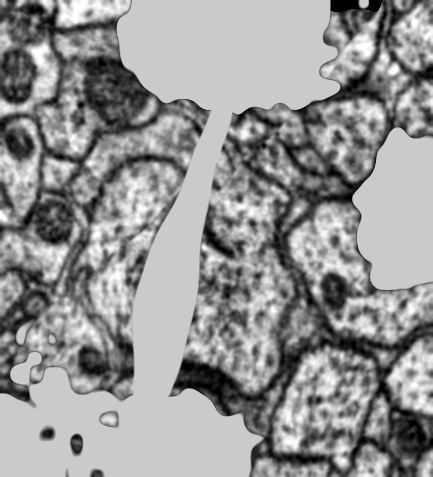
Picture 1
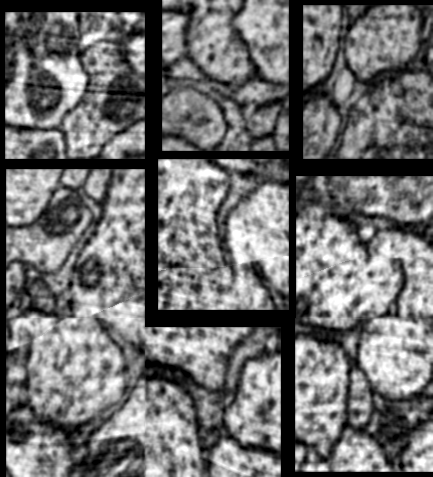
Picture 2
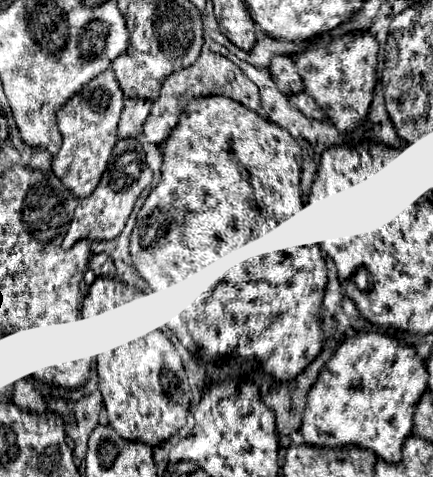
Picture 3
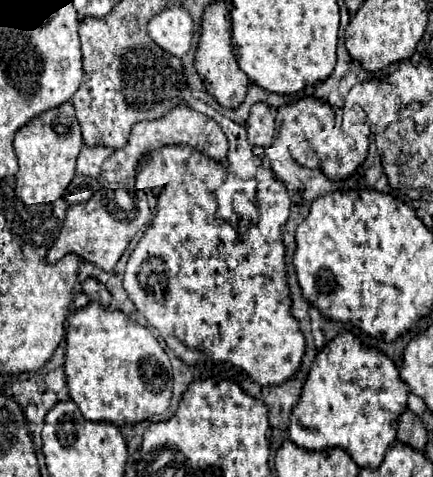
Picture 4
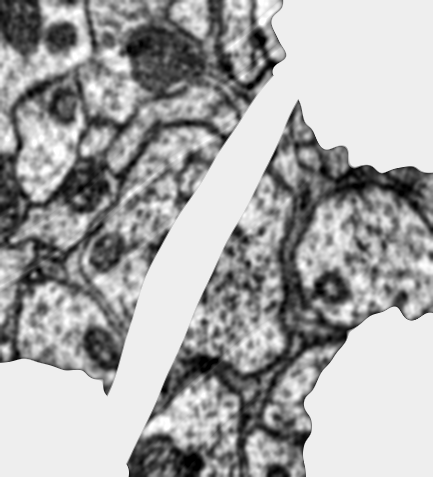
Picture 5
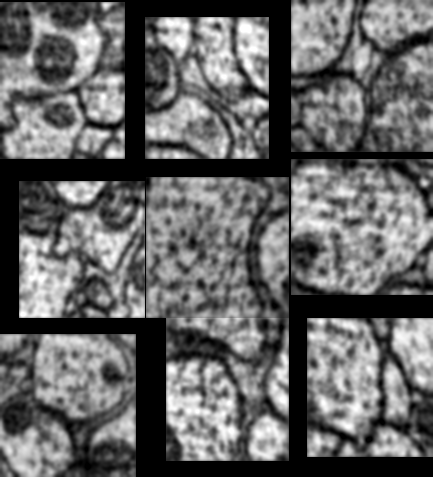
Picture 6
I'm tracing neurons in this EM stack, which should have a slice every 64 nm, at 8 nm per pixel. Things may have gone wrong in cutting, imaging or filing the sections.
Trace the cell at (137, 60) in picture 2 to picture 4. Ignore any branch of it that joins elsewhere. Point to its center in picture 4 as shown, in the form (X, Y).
(172, 30)

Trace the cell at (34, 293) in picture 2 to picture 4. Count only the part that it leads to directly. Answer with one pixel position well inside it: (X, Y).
(97, 291)

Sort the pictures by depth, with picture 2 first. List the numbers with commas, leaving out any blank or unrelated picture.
2, 6, 1, 3, 5, 4

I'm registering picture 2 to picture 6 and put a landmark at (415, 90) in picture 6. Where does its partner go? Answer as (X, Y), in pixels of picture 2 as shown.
(391, 118)

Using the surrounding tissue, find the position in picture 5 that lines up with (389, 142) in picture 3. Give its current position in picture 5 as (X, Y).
(380, 178)

